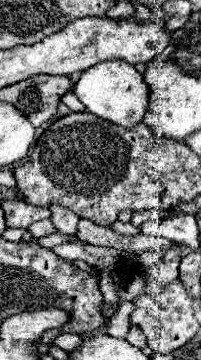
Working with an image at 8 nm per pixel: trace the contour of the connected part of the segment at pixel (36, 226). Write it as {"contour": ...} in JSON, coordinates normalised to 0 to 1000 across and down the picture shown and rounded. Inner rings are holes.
{"contour":[[[224,608],[224,614],[184,614],[184,619],[164,619],[164,625],[144,631],[144,647],[154,647],[174,664],[194,664],[194,658],[214,658],[214,653],[254,653],[254,647],[274,647],[274,631],[264,631],[254,608]]]}

